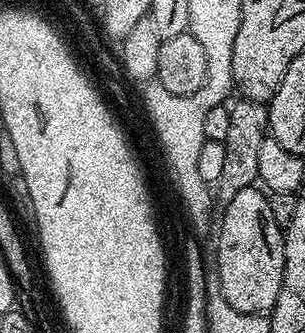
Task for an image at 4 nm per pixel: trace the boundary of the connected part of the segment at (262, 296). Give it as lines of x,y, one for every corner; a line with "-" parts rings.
260,188
244,189
224,202
221,230
217,233
219,287
223,299
244,313
268,314
279,299
285,270
285,234
271,215
271,203

